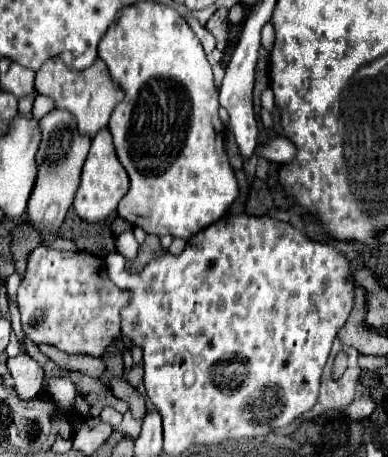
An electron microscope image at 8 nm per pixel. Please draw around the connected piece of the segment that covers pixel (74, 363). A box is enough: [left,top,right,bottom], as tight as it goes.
[39,346,105,378]

